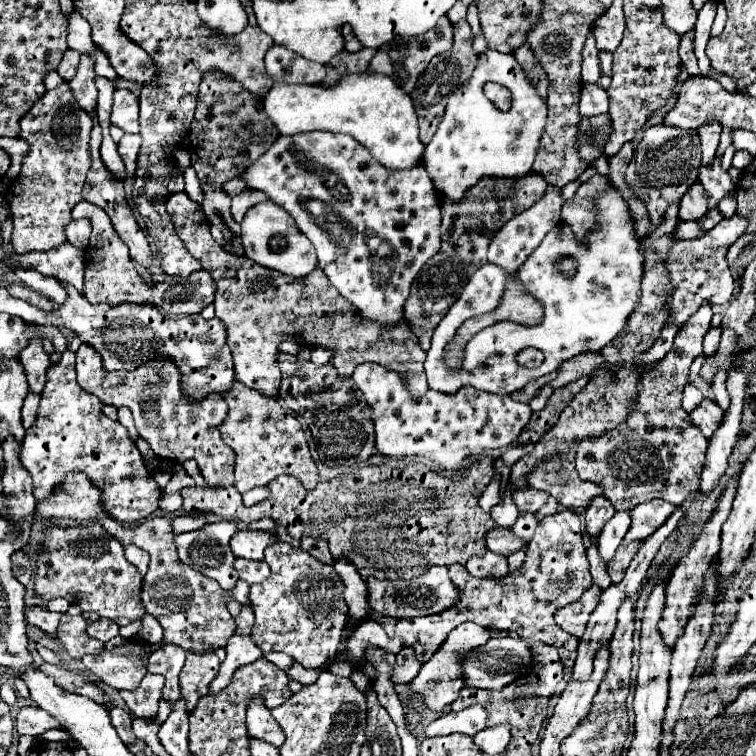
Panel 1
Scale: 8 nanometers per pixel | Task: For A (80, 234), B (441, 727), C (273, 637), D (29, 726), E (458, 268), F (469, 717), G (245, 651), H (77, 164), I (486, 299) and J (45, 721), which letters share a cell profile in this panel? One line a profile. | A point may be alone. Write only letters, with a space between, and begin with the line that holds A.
A
B F
C
D J
E
G
H
I

